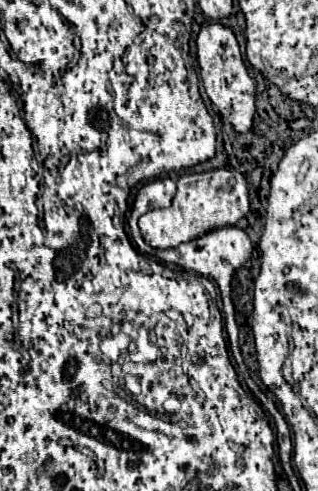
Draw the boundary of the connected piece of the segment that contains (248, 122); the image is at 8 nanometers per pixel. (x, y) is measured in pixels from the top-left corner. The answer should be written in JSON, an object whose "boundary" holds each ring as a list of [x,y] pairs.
{"boundary":[[[222,23],[204,25],[198,33],[196,45],[198,45],[200,77],[210,101],[214,103],[218,113],[234,125],[237,132],[251,131],[255,114],[256,85],[242,61],[242,53],[234,33]]]}

